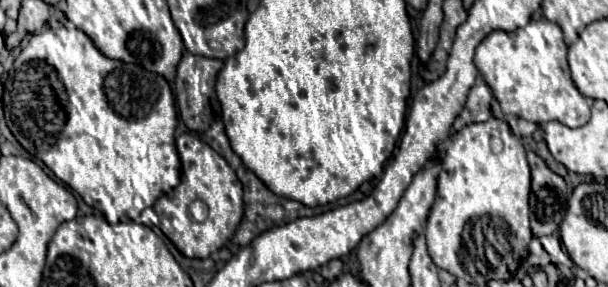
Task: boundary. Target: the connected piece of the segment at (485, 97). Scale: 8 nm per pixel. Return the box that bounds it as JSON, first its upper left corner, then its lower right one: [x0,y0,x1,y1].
[454,83,492,131]

